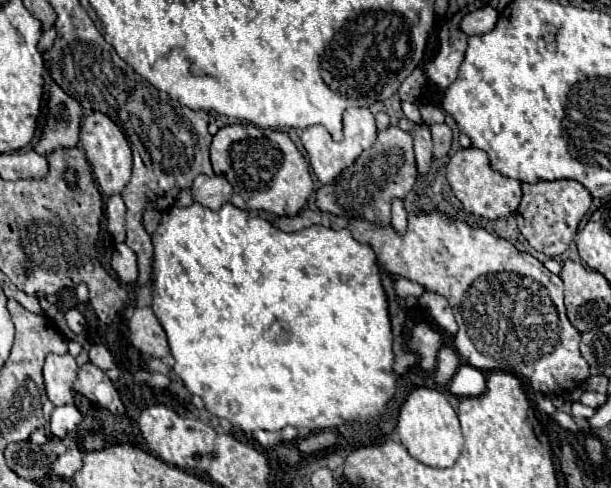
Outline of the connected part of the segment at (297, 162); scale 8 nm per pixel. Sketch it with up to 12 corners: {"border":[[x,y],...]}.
{"border":[[219,129],[213,171],[249,211],[293,217],[313,193],[285,133]]}

